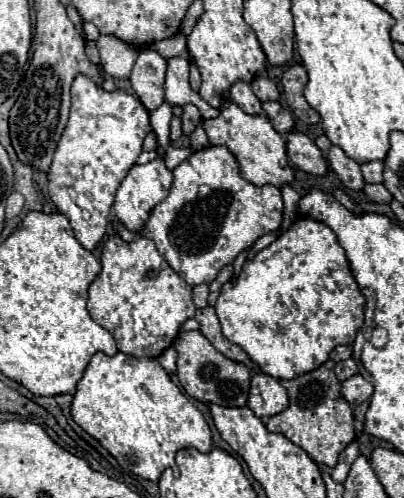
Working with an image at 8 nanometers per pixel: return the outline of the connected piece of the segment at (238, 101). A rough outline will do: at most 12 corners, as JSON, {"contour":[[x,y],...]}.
{"contour":[[236,82],[230,98],[246,114],[262,114],[262,102],[250,84]]}

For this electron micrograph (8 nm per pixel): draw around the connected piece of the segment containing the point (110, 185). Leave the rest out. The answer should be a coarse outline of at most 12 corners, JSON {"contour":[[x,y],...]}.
{"contour":[[72,84],[48,192],[94,250],[150,114],[124,90]]}

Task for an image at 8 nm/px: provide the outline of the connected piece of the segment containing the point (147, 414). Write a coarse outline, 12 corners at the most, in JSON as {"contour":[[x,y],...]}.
{"contour":[[96,352],[72,418],[152,482],[212,450],[156,358]]}

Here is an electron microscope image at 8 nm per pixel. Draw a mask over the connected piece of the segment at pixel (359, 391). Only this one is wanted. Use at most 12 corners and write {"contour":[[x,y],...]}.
{"contour":[[360,374],[342,382],[342,396],[350,404],[366,402],[374,386]]}

